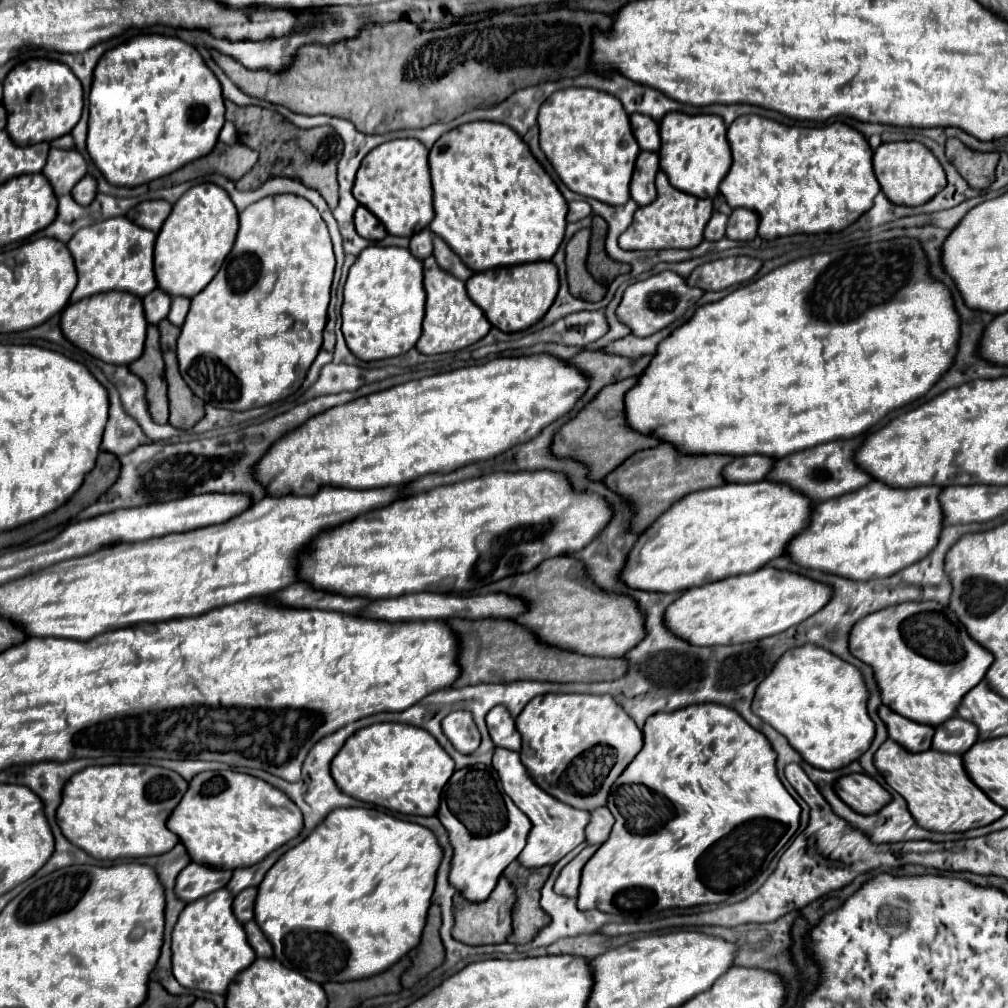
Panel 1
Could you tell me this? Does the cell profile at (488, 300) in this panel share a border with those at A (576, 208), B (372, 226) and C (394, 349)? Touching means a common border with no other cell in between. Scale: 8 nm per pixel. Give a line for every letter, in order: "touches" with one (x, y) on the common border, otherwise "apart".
A: apart
B: apart
C: apart

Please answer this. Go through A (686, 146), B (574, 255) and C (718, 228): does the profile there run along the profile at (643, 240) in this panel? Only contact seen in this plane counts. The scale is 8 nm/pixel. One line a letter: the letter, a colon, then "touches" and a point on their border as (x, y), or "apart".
A: touches (681, 190)
B: apart
C: touches (707, 224)

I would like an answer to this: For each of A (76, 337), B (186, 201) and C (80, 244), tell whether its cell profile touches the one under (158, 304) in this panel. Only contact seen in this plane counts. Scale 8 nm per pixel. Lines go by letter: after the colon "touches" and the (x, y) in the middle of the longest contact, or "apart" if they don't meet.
A: touches (142, 312)
B: touches (164, 291)
C: touches (148, 292)

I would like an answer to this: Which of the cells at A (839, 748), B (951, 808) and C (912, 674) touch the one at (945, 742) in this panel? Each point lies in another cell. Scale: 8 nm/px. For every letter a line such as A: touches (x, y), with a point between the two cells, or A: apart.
A: apart
B: touches (944, 751)
C: touches (945, 720)

